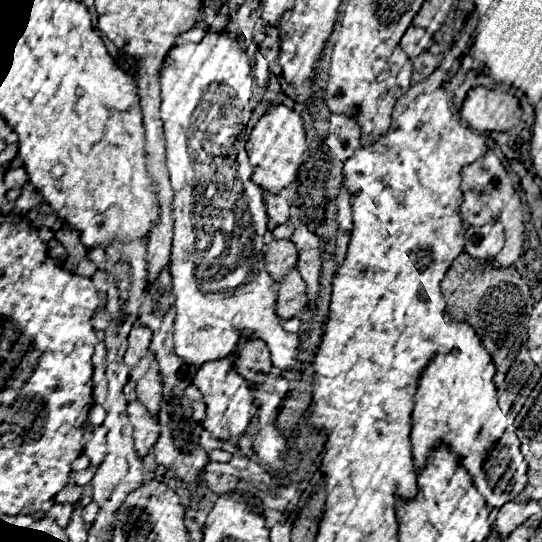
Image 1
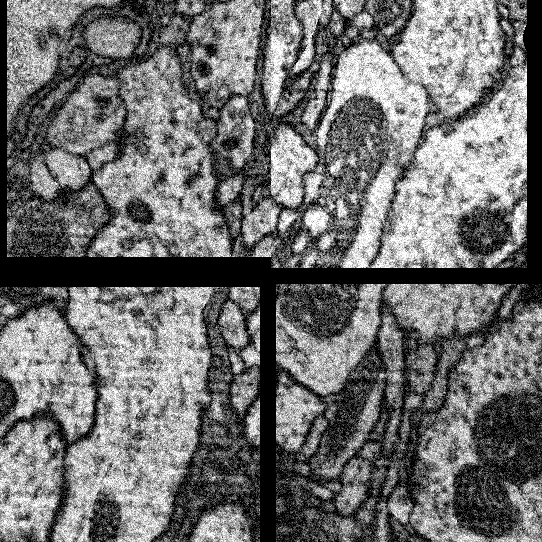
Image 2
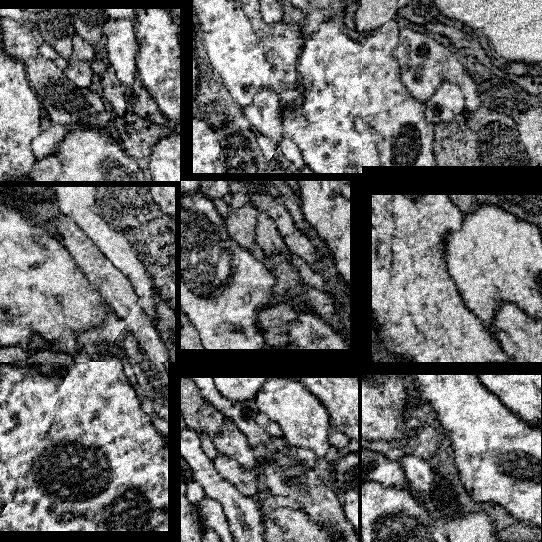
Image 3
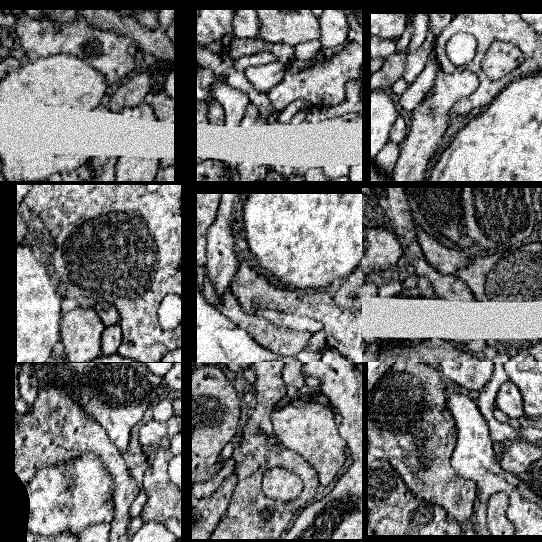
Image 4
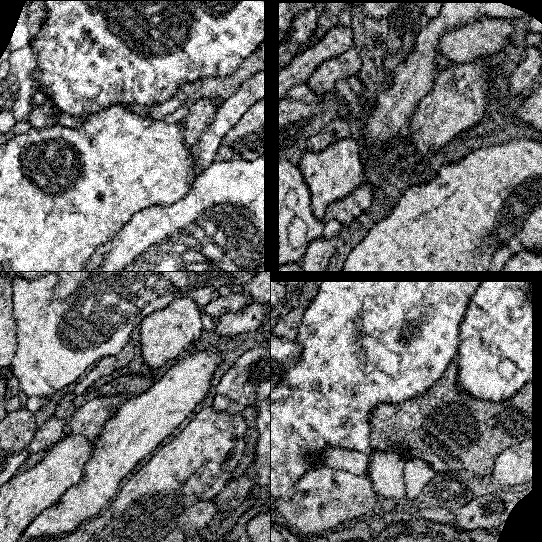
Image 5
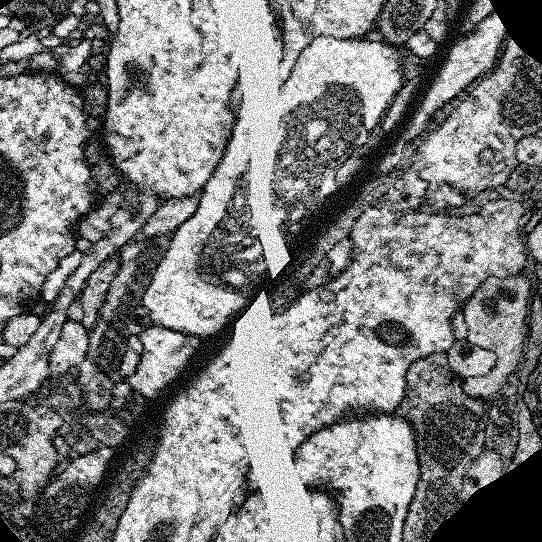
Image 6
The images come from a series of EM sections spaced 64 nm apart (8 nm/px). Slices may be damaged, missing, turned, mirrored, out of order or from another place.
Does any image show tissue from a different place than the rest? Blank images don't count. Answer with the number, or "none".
4

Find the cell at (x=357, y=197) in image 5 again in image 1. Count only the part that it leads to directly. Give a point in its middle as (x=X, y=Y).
(x=253, y=358)

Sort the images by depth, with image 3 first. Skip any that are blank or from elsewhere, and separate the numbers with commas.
3, 1, 6, 2, 5

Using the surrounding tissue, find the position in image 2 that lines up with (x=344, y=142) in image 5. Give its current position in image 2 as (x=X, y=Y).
(x=298, y=441)

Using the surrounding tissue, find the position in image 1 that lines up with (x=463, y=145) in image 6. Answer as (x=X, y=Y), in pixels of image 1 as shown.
(x=361, y=75)

